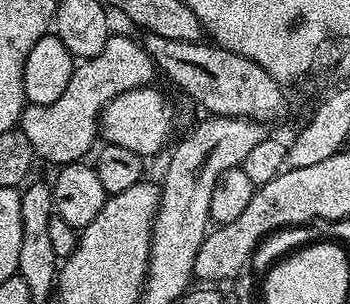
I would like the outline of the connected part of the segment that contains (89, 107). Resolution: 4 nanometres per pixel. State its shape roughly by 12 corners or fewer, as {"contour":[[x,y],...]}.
{"contour":[[110,35],[20,131],[53,167],[98,144],[101,112],[155,74],[140,40]]}

